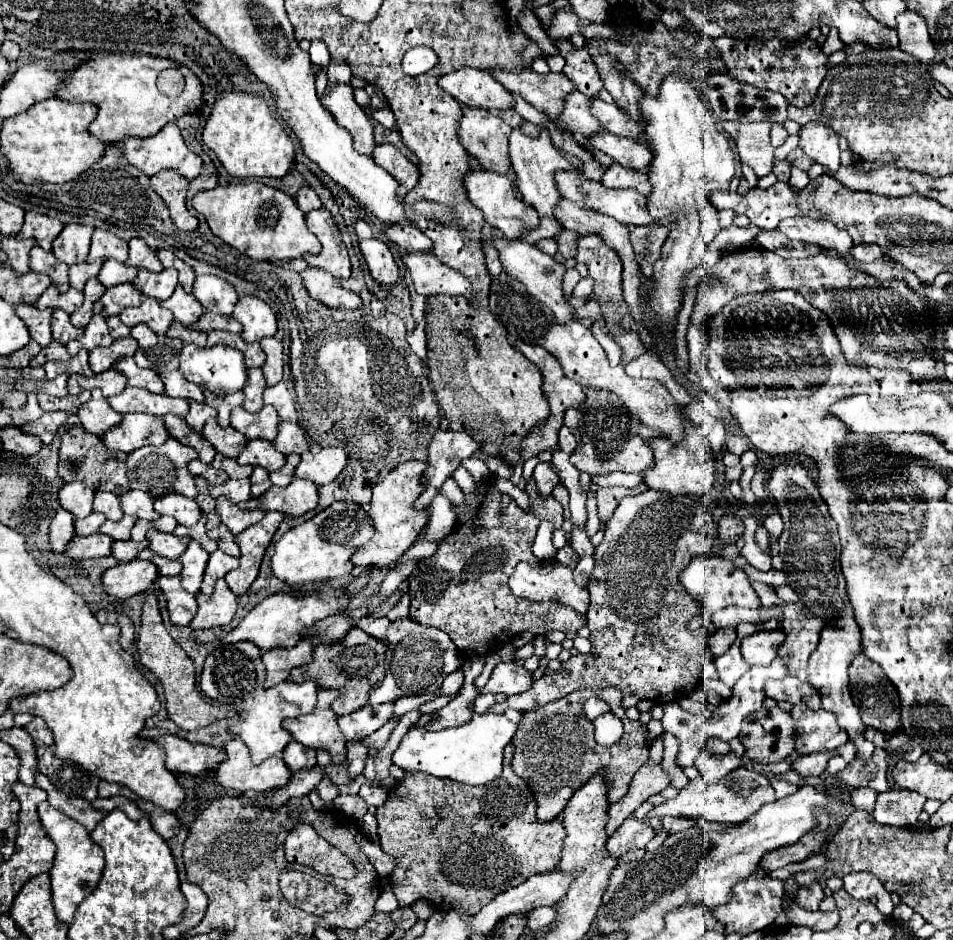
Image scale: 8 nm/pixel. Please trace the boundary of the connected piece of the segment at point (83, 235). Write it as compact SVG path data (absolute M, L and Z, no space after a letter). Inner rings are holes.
M67 223L59 237L53 241L53 255L57 255L57 259L65 261L67 265L85 261L89 253L91 233L93 233L91 225Z

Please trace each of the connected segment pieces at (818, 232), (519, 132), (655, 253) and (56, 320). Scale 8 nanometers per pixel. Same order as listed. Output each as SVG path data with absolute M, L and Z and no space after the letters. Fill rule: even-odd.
M787 217L777 225L777 231L785 233L791 241L815 243L821 249L837 251L841 255L849 255L853 249L853 239L845 230L833 227L833 223L825 219L811 217Z
M513 127L513 133L509 137L509 155L511 155L513 169L517 173L517 187L523 195L523 201L535 207L541 219L541 225L537 227L537 231L533 231L533 235L525 235L525 241L535 245L543 237L555 237L557 233L563 231L563 225L555 219L555 209L563 201L563 195L559 193L557 183L555 183L555 173L557 171L579 171L579 167L569 163L567 157L553 145L551 133L545 127L539 129L537 137L525 135L521 127Z
M645 225L631 229L631 243L645 277L653 275L653 265L661 257L661 245L665 243L667 235L669 229L665 225Z
M55 309L53 311L53 321L51 321L51 327L53 327L53 339L61 341L63 345L71 339L79 339L83 335L83 329L77 329L71 325L71 317L67 311L61 311L61 309Z

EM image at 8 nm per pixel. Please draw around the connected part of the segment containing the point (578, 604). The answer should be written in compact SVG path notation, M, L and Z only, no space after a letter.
M521 561L517 563L513 575L509 577L509 587L513 595L528 599L534 602L542 602L553 599L560 601L561 605L571 606L579 615L587 613L587 607L589 607L589 591L585 587L579 587L575 581L573 581L573 571L567 569L565 565L557 563L557 561L551 561L551 563L527 563L527 561Z

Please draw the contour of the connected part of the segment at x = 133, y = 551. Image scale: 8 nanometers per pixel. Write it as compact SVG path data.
M147 539L141 541L141 543L135 543L135 541L115 541L113 543L113 557L123 561L123 563L127 563L127 561L137 559L139 551L145 549L145 547L149 547Z

